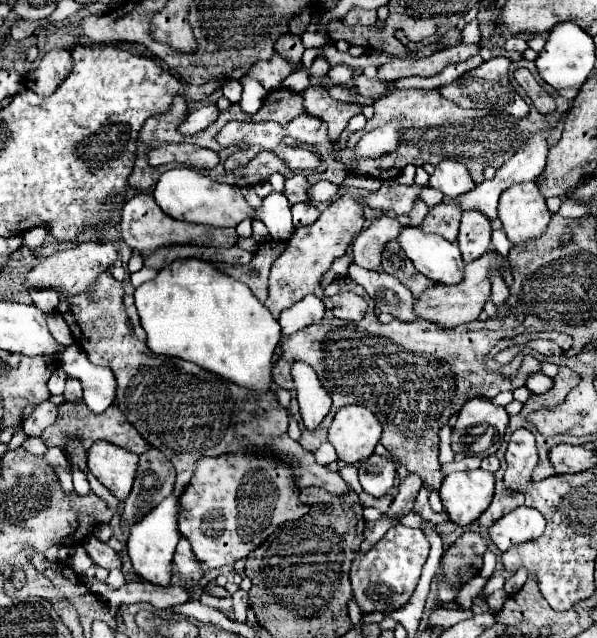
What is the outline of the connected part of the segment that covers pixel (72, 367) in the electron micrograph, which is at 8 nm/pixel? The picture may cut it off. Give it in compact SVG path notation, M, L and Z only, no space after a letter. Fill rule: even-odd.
M70 345L62 353L60 367L68 373L68 377L74 377L82 383L84 403L92 413L100 415L110 403L114 403L116 381L112 371L108 367L92 365L78 345Z

